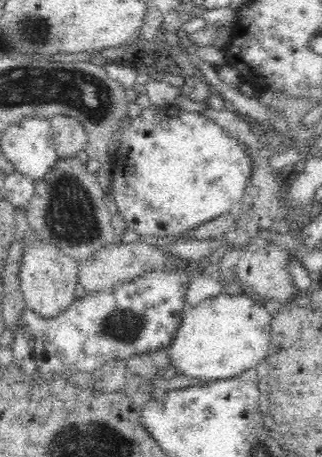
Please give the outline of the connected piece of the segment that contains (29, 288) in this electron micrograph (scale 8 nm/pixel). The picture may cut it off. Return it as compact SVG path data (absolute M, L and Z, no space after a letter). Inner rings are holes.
M32 229L19 235L18 240L25 246L20 261L19 278L26 308L46 319L67 311L81 293L78 284L79 262L63 253L61 248L38 241Z

